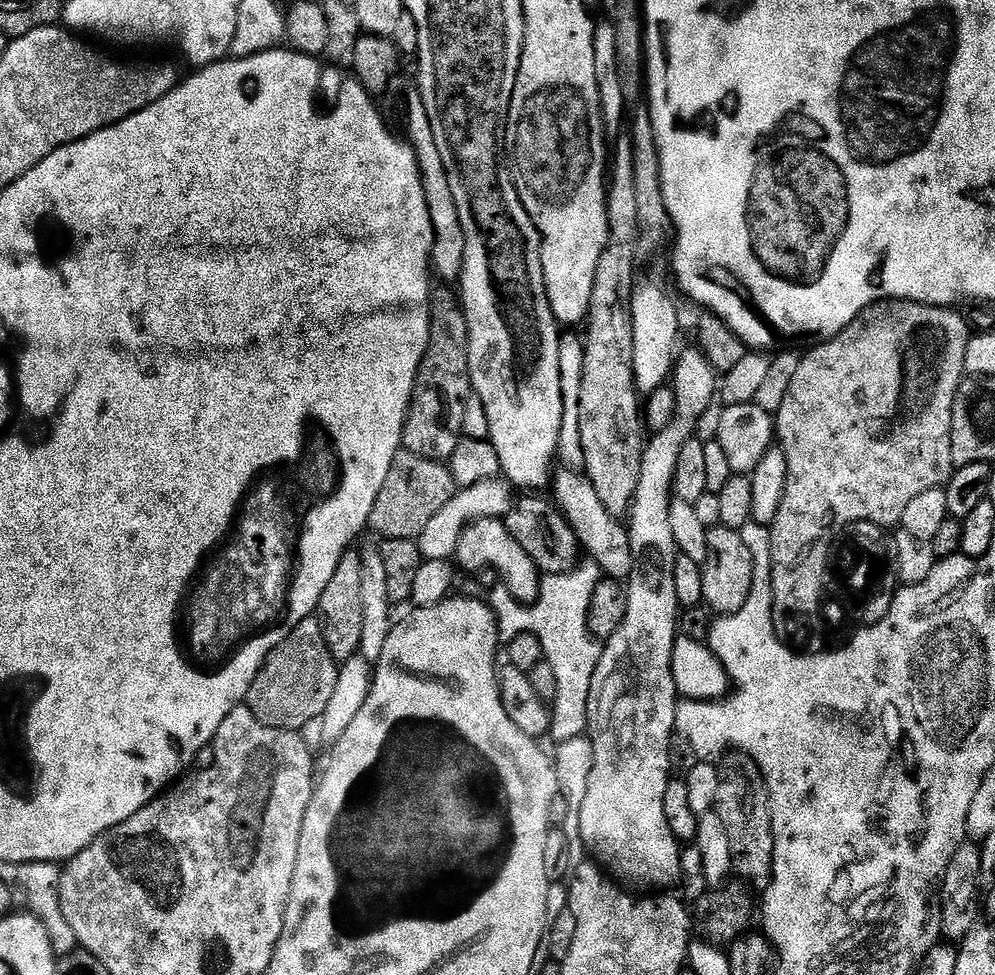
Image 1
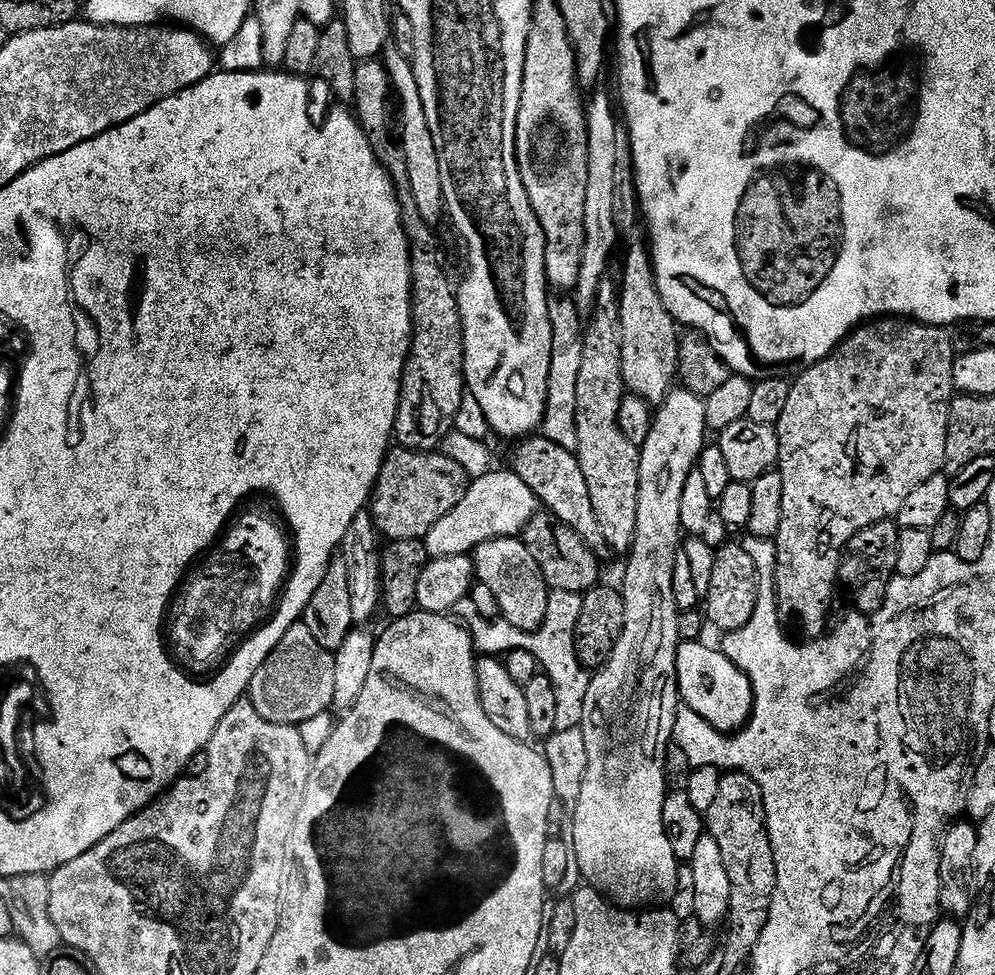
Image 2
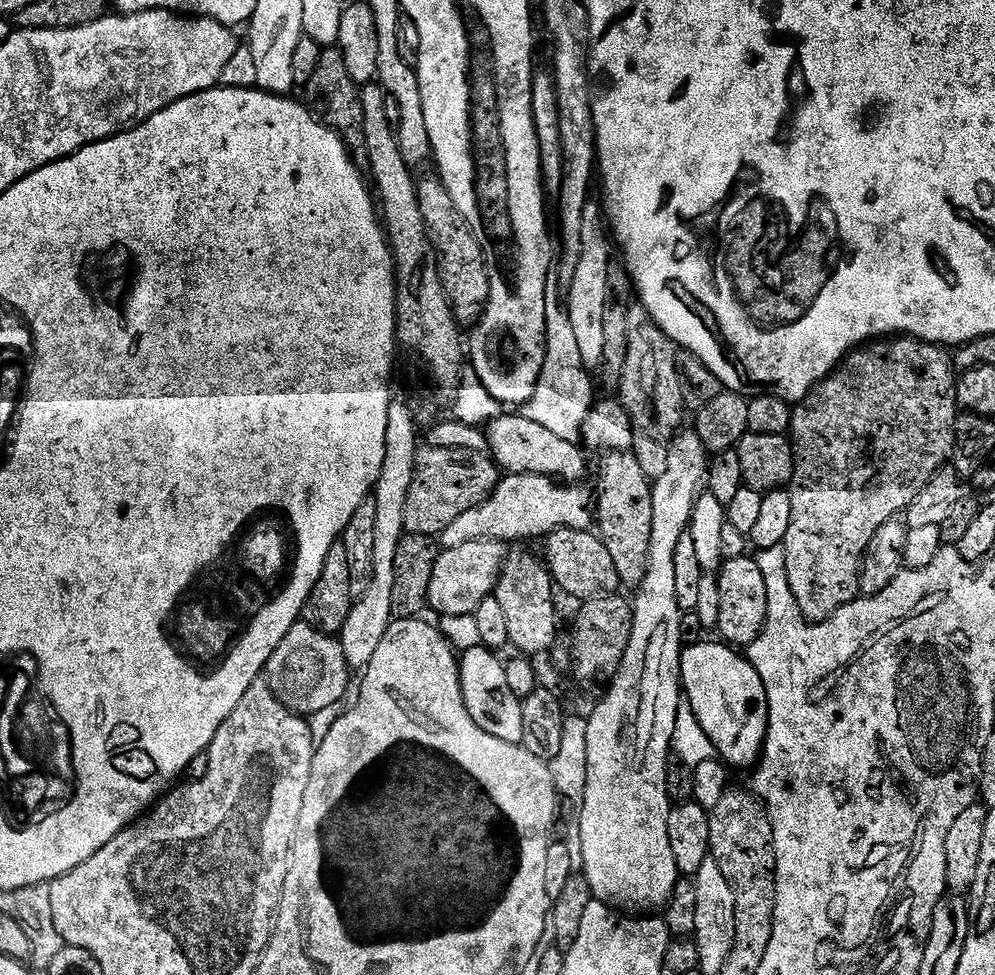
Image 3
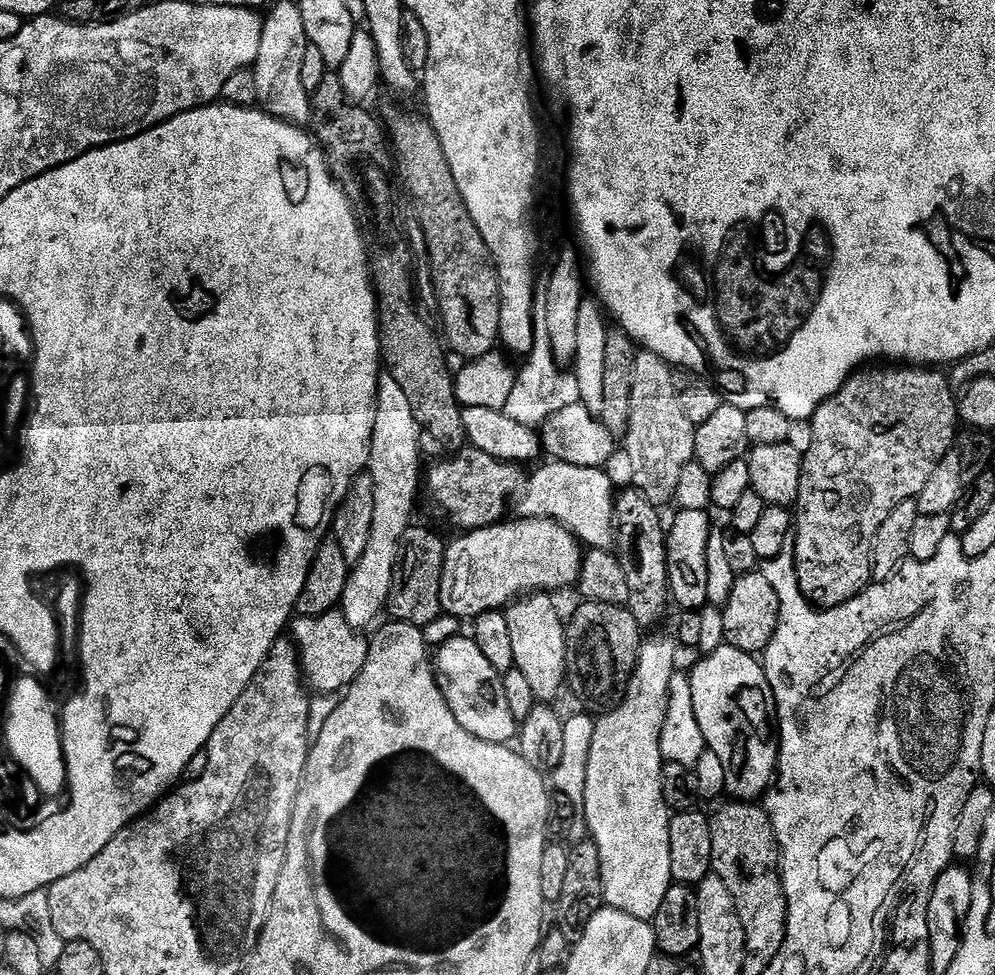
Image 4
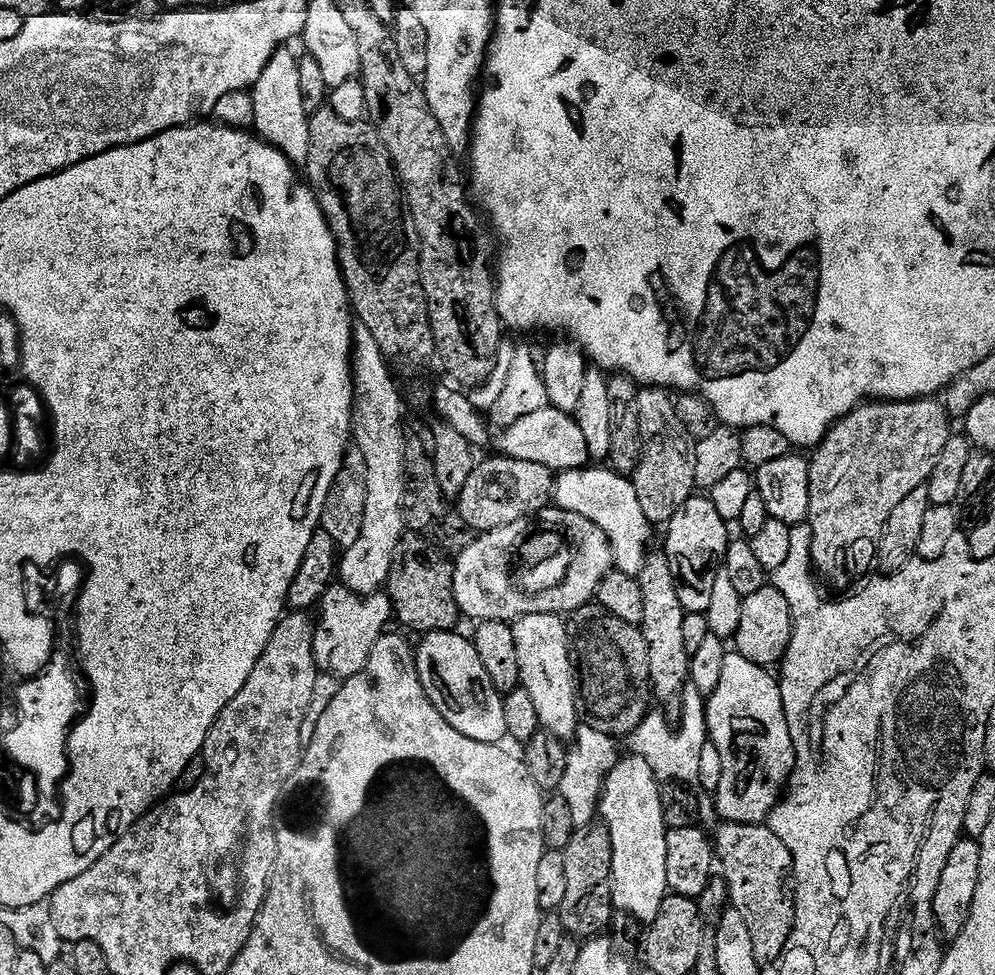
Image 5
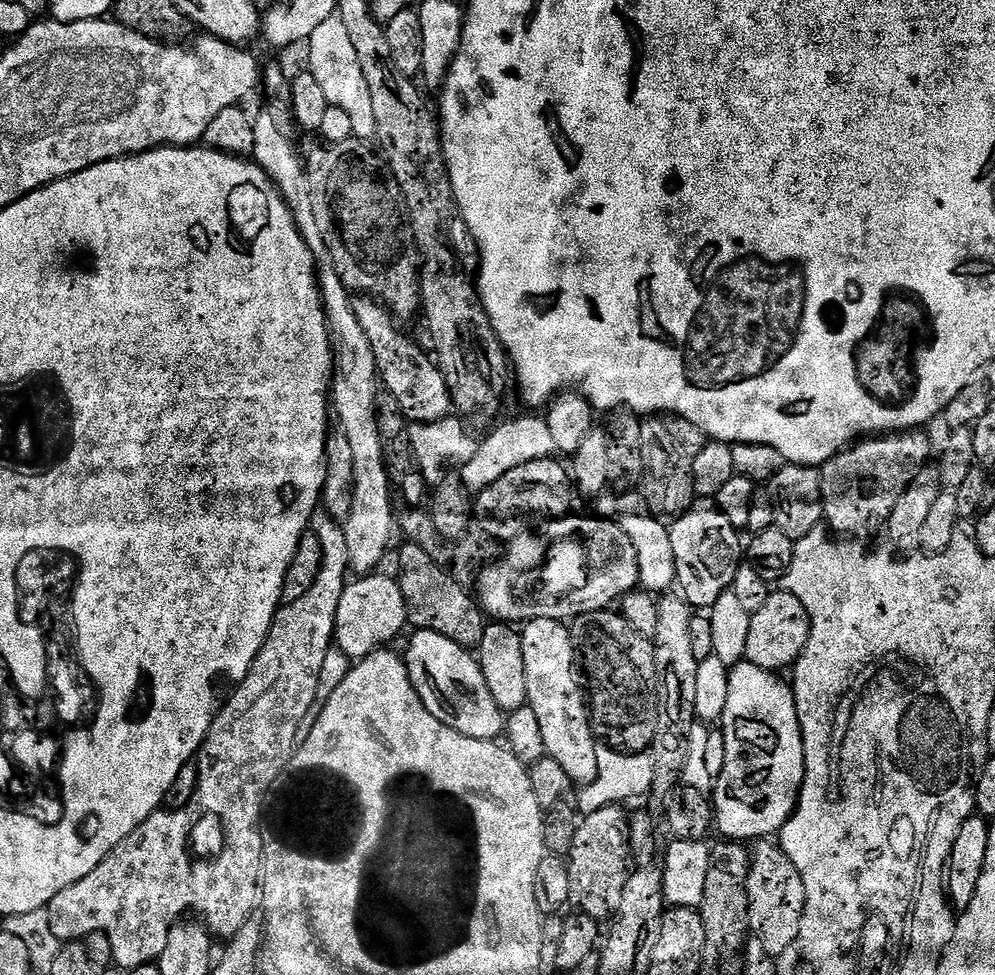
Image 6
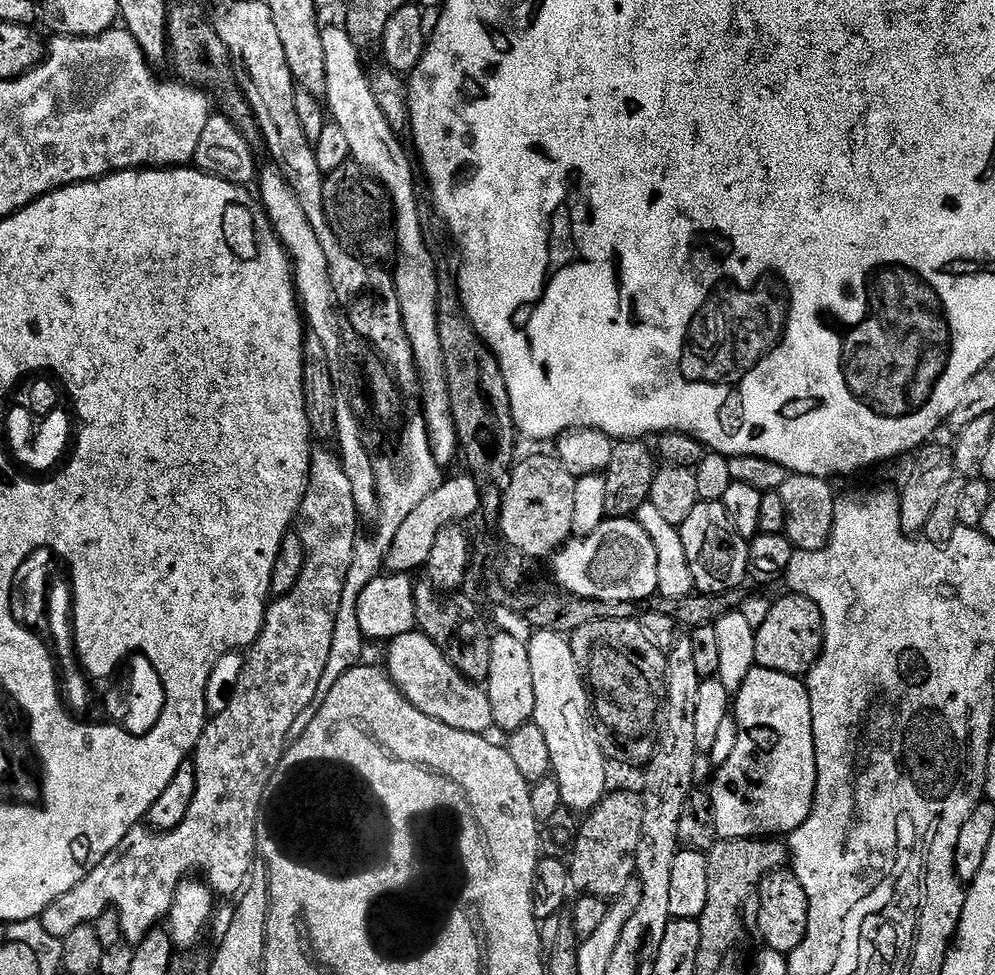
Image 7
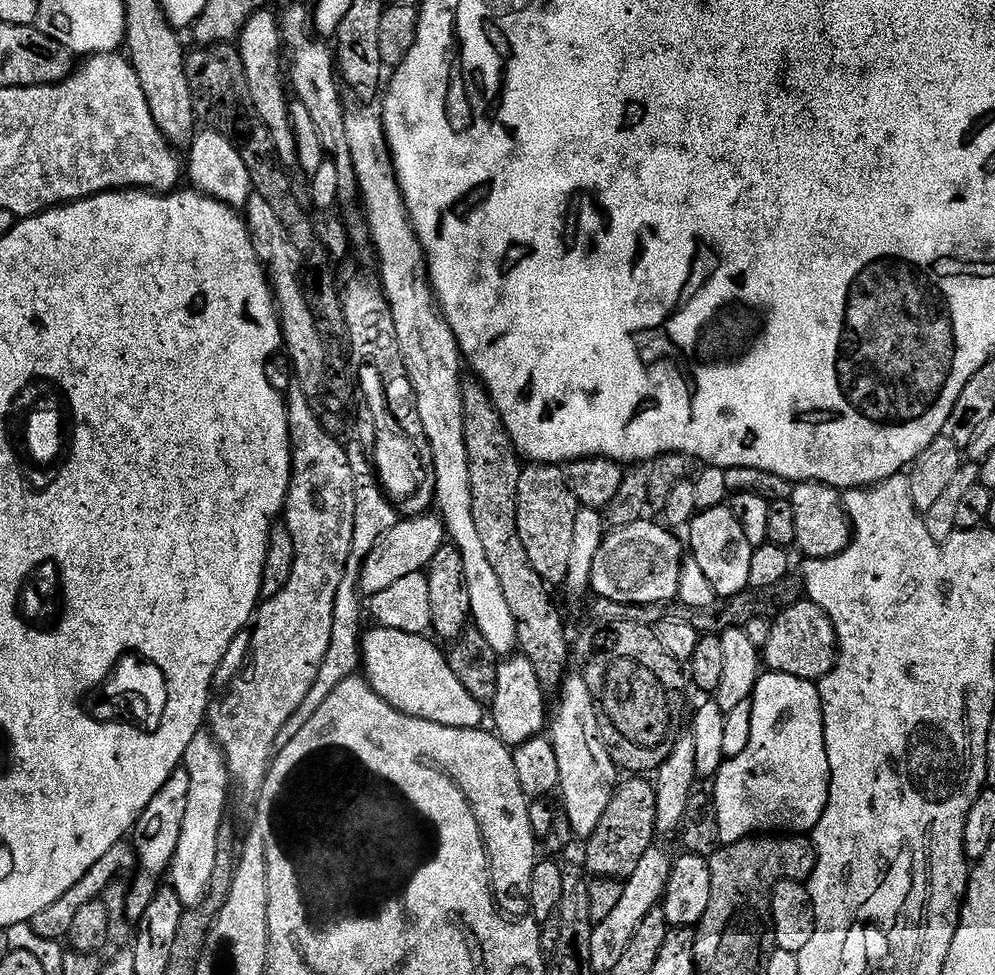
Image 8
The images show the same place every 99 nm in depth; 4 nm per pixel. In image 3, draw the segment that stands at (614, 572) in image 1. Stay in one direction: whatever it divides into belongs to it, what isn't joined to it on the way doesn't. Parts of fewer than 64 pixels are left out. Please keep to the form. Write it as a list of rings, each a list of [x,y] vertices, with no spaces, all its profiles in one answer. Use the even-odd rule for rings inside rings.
[[[501,414],[486,424],[488,452],[505,473],[514,476],[550,476],[564,482],[580,482],[584,456],[579,443],[572,443],[519,414]]]

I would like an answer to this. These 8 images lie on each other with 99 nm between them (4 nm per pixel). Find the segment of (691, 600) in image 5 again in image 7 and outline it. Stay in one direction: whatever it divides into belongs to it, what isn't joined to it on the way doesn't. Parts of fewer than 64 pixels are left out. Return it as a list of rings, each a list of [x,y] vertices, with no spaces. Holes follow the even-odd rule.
[[[701,502],[690,510],[690,518],[679,525],[682,546],[686,546],[686,562],[690,562],[690,574],[697,593],[705,596],[721,596],[724,592],[737,591],[744,579],[749,579],[748,546],[734,530],[723,503]]]

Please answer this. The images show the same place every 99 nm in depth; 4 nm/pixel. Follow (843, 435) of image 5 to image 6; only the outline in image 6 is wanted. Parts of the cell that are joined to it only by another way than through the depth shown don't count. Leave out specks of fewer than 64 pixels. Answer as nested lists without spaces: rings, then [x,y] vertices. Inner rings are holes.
[[[909,430],[877,434],[845,448],[822,465],[820,477],[822,478],[824,520],[833,533],[844,538],[864,538],[860,536],[868,536],[879,528],[881,531],[887,525],[890,514],[898,503],[898,498],[906,494],[906,486],[914,482],[916,475],[931,461],[928,460],[931,456],[933,459],[934,448],[932,452],[932,444],[928,441],[926,433],[927,431],[924,430]]]

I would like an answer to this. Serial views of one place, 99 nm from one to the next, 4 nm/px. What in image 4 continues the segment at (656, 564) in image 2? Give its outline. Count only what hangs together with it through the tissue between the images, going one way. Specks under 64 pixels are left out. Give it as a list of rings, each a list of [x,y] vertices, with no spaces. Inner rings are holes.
[[[656,636],[653,640],[645,639],[640,645],[640,657],[636,663],[636,669],[632,675],[632,680],[628,684],[627,692],[623,693],[620,705],[613,710],[609,716],[599,717],[595,721],[593,730],[593,740],[589,746],[589,762],[586,770],[585,782],[585,804],[582,807],[584,821],[588,823],[591,843],[598,846],[598,858],[602,866],[602,890],[604,891],[605,905],[614,910],[622,910],[622,914],[630,914],[630,918],[651,921],[658,914],[658,906],[662,906],[662,898],[666,898],[666,890],[671,888],[674,881],[670,870],[670,830],[668,821],[670,819],[670,809],[664,800],[664,766],[665,759],[660,752],[660,735],[664,729],[664,720],[670,714],[668,708],[668,691],[672,688],[672,671],[676,668],[676,652],[678,644],[675,639],[667,640],[664,636]]]

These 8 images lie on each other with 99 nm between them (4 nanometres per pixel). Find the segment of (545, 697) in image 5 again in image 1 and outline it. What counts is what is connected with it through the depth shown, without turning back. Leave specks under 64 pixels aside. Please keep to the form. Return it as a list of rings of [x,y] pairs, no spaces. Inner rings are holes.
[[[503,519],[498,520],[474,520],[465,524],[460,535],[456,537],[456,550],[454,560],[457,560],[468,574],[476,574],[479,568],[489,568],[497,572],[499,583],[509,588],[510,594],[521,604],[531,605],[537,599],[540,576],[536,563],[530,559],[514,542],[514,538],[508,533],[508,527]]]

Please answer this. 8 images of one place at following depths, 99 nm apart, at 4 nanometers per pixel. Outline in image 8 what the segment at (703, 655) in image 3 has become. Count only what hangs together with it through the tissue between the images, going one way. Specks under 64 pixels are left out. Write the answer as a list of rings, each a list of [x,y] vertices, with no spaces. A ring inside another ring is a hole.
[[[768,670],[757,680],[751,702],[750,742],[746,742],[746,750],[742,750],[742,754],[725,759],[714,777],[721,845],[747,840],[757,834],[811,833],[822,818],[828,801],[830,762],[826,758],[819,687],[813,681]]]

